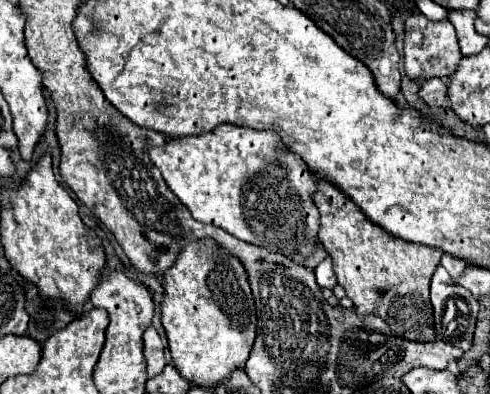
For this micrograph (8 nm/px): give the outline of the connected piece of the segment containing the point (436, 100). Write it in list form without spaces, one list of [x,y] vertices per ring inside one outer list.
[[[430,78],[420,84],[418,96],[428,104],[428,106],[450,106],[448,96],[446,96],[446,84],[440,78]]]

